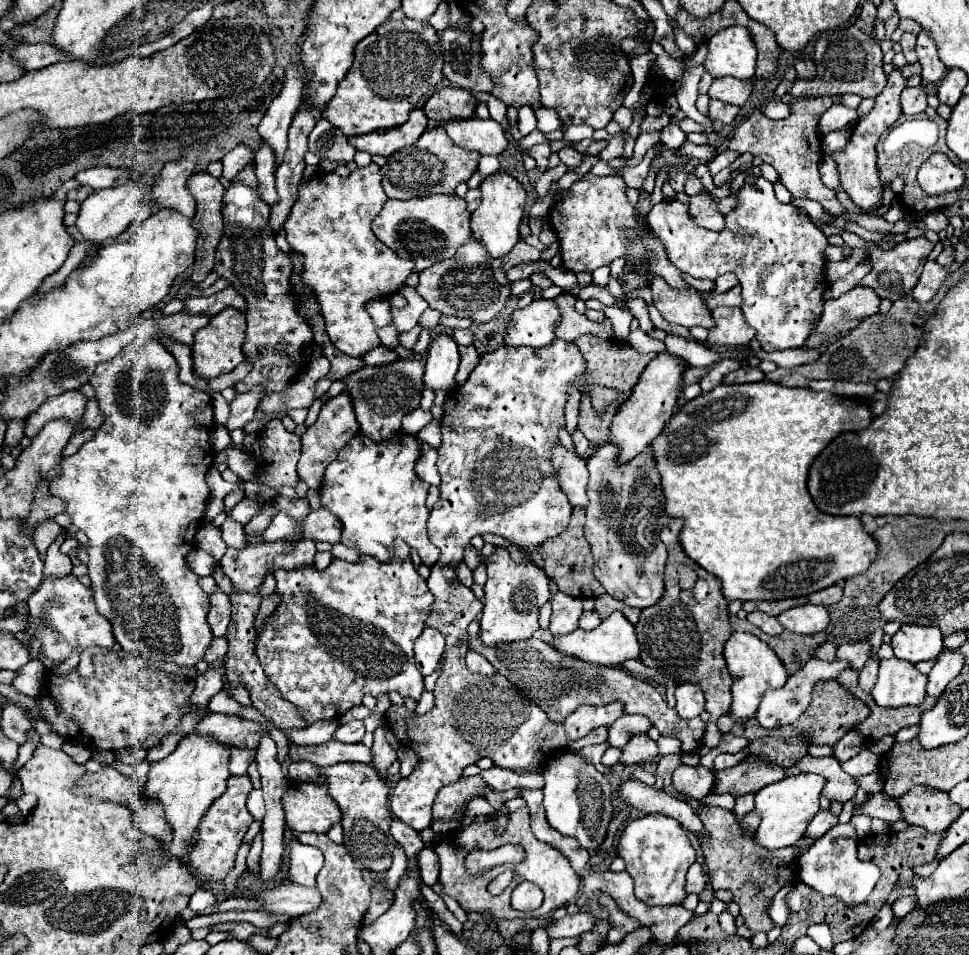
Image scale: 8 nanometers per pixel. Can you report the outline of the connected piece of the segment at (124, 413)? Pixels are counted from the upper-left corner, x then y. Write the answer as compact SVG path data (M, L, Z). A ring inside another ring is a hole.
M148 341L146 345L128 345L126 349L122 349L122 353L118 353L118 357L114 357L114 361L106 361L102 365L98 365L98 369L94 371L94 375L90 377L92 387L96 389L96 399L100 409L106 413L104 425L96 431L94 439L84 443L78 453L74 453L72 457L64 457L62 459L62 477L58 477L58 481L52 481L48 491L54 497L60 497L66 505L66 515L72 519L72 525L80 531L84 531L88 535L88 575L92 579L92 591L94 591L94 601L98 607L98 613L104 615L112 629L114 629L114 637L120 643L120 647L128 653L136 653L144 659L156 659L156 661L164 661L164 663L174 663L178 667L196 667L198 661L204 659L206 649L210 647L214 635L210 631L210 625L206 621L208 609L210 609L210 601L206 597L206 593L202 593L200 583L198 583L198 575L194 571L190 571L188 563L186 563L186 553L190 553L196 547L196 531L200 527L200 521L204 517L204 509L206 503L210 499L210 489L206 485L206 473L214 463L214 451L210 447L210 433L208 427L214 427L214 409L212 409L212 397L206 395L204 391L186 385L178 379L178 363L176 359L168 353L168 349L164 345L160 345L158 341Z

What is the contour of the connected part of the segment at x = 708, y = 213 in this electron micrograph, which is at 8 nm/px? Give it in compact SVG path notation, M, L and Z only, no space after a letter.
M694 195L690 203L692 219L710 231L720 231L724 227L724 217L714 207L714 199L710 195Z

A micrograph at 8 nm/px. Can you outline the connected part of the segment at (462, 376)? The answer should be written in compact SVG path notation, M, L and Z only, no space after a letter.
M474 345L460 347L460 357L462 357L462 365L460 365L458 377L456 377L456 383L458 383L458 385L462 385L462 383L468 379L468 375L472 373L472 369L474 369L474 367L478 365L478 361L480 361Z

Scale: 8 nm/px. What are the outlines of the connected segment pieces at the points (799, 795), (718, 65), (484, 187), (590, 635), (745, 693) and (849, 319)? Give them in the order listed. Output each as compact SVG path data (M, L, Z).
M800 773L760 789L754 799L754 811L760 815L760 825L752 837L754 843L770 851L794 845L804 835L808 821L818 813L818 797L822 785L824 785L824 777Z
M728 27L716 33L708 41L708 57L704 67L714 77L736 77L752 79L756 67L756 49L754 41L746 27Z
M498 171L490 177L486 177L480 183L480 191L482 191L482 201L478 205L478 209L472 213L472 235L474 239L484 241L486 251L492 257L502 257L506 253L512 251L512 247L520 241L520 233L518 233L518 223L522 221L524 215L524 207L526 207L526 189L522 183L518 183L512 175Z
M614 611L608 619L604 619L598 625L598 629L592 629L592 631L576 629L570 635L554 637L550 643L552 643L552 647L556 647L558 651L562 651L566 655L574 655L574 657L580 657L580 659L596 663L596 665L614 665L614 667L622 665L628 659L640 659L640 653L642 653L634 625L620 611Z
M732 633L730 639L726 641L724 657L726 657L726 665L730 669L730 675L734 679L734 683L732 683L732 697L734 699L732 699L730 713L734 717L738 717L738 719L752 717L756 713L760 701L762 701L762 695L768 689L780 689L780 687L784 687L784 683L788 679L784 663L756 635L750 635L750 633Z
M854 287L846 295L826 301L824 311L814 321L814 329L806 339L804 347L816 349L826 339L838 337L842 331L846 333L848 329L858 325L858 321L878 313L878 305L880 305L878 295L868 287Z

